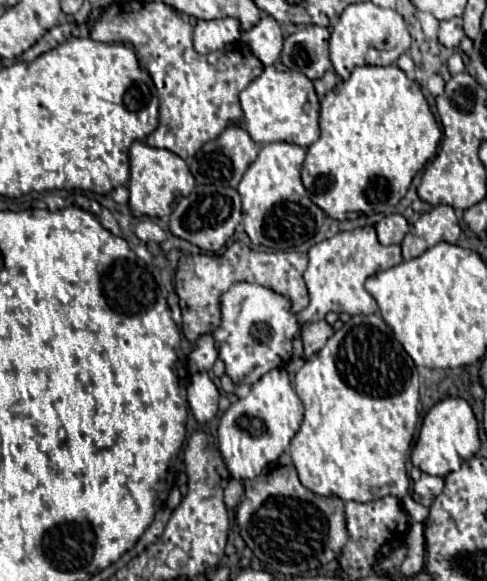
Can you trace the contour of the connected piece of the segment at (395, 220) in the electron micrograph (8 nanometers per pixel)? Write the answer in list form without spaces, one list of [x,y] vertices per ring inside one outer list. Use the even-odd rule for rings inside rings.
[[[389,214],[375,224],[375,230],[377,230],[381,244],[385,244],[385,246],[401,244],[405,234],[409,232],[409,224],[401,214]]]

